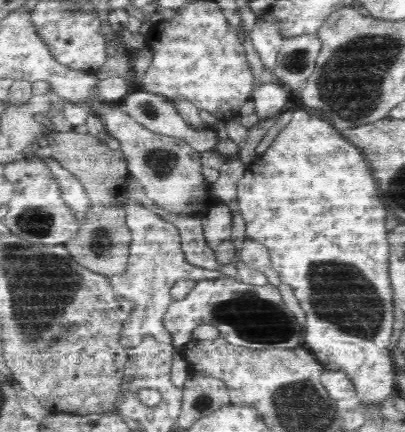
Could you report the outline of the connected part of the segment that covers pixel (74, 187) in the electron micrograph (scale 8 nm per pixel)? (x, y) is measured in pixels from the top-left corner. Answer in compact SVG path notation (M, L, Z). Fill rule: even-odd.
M45 157L43 160L59 184L62 200L76 212L76 215L85 215L86 210L90 208L90 200L86 196L87 191L83 184L54 157Z

